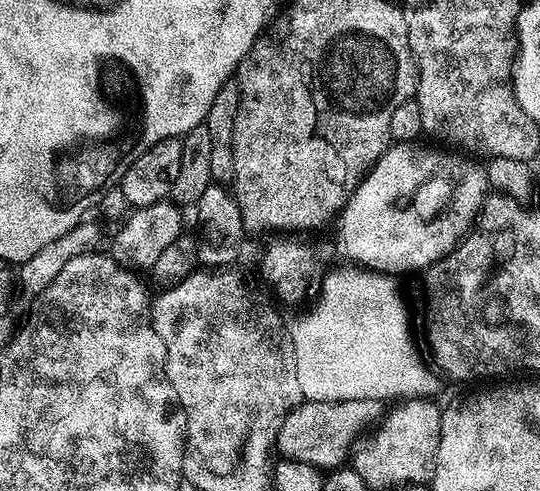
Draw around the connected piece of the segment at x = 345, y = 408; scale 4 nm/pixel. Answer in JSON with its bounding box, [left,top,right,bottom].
[276,400,374,470]

